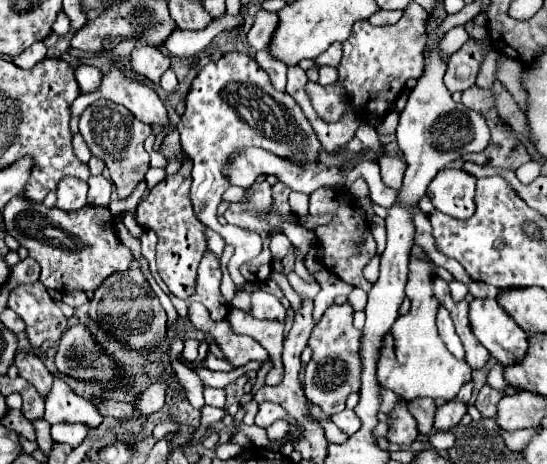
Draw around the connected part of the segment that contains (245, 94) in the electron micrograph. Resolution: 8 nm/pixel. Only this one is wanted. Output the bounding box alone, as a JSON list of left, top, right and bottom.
[177,52,321,234]

